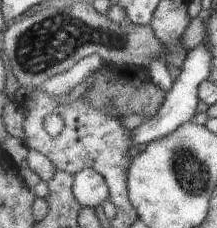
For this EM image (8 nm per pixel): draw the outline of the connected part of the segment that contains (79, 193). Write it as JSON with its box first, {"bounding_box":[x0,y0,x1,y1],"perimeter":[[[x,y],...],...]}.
{"bounding_box":[73,168,109,208],"perimeter":[[[92,168],[74,174],[73,194],[84,208],[95,208],[109,199],[109,189],[103,175]]]}

